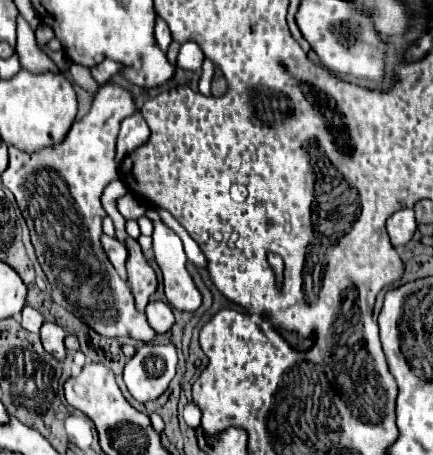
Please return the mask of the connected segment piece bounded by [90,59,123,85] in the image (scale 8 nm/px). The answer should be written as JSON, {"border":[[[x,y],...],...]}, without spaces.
{"border":[[[106,59],[101,64],[92,67],[90,72],[99,85],[104,85],[114,74],[119,72],[123,65],[113,60]]]}

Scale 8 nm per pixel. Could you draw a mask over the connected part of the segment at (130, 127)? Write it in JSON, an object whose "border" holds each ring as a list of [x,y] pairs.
{"border":[[[140,114],[124,118],[120,134],[118,134],[118,142],[116,142],[116,162],[122,162],[126,154],[142,146],[148,140],[148,136],[150,136],[148,124]]]}

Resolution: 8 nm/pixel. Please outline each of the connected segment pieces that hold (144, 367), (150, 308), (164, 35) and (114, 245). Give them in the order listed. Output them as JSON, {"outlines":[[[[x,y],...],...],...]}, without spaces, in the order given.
{"outlines":[[[[146,342],[124,366],[128,392],[142,404],[158,400],[176,374],[176,350],[172,344]]],[[[152,300],[148,306],[146,306],[146,318],[148,318],[148,324],[158,332],[158,334],[164,334],[172,328],[174,324],[174,314],[172,314],[172,308],[166,304],[166,302],[160,302],[160,300]]],[[[156,18],[154,36],[156,36],[156,44],[158,44],[158,48],[160,48],[162,52],[166,52],[168,44],[172,42],[172,38],[170,38],[170,30],[168,28],[168,24],[166,24],[162,18]]],[[[102,236],[102,246],[104,246],[104,250],[106,250],[106,254],[108,254],[108,260],[112,262],[112,266],[118,270],[118,268],[122,268],[124,266],[124,262],[126,262],[126,258],[128,258],[128,250],[126,250],[126,246],[122,244],[122,242],[118,242],[116,238],[112,238],[112,236]]]]}

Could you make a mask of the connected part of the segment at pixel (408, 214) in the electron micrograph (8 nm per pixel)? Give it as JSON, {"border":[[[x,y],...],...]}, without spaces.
{"border":[[[404,208],[388,218],[388,236],[393,246],[406,245],[416,232],[414,210]]]}

